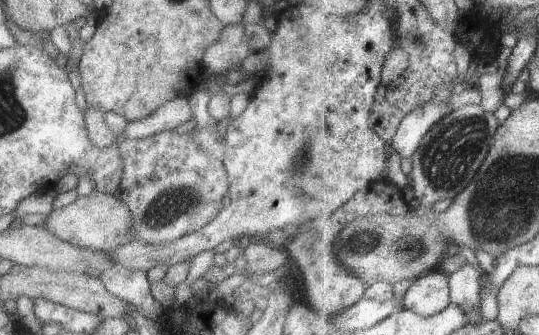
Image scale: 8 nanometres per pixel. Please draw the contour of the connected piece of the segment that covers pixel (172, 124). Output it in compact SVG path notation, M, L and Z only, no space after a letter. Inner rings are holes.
M176 97L165 102L149 117L130 121L121 138L143 139L156 133L172 131L187 120L194 120L193 106L189 103L188 97Z

